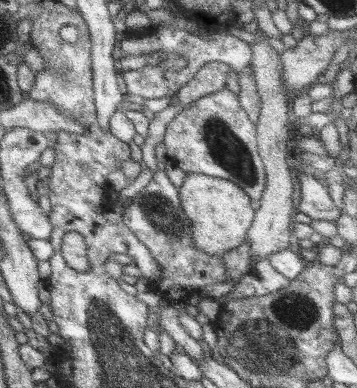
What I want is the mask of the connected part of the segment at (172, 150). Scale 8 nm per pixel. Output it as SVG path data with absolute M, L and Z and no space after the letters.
M226 86L196 100L190 108L179 112L167 126L161 144L166 158L188 174L205 174L233 182L249 196L260 201L266 186L266 174L257 154L256 124L249 120L239 104L238 95Z

